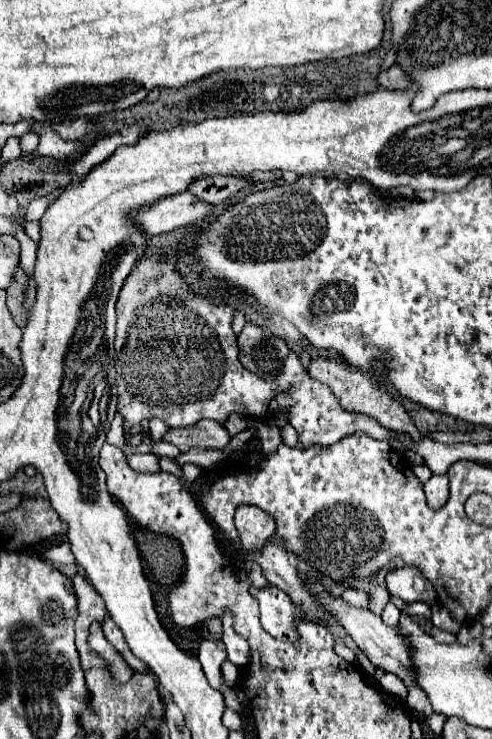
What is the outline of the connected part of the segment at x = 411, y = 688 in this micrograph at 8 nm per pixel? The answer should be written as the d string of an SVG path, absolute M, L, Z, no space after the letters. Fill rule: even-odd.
M408 683L406 703L408 703L410 709L416 709L416 711L420 711L420 713L424 713L424 715L432 715L432 707L430 707L430 703L426 701L424 691L422 691L418 685L414 685L414 683Z

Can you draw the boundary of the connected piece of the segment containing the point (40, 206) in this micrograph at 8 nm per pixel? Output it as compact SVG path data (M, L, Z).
M56 189L54 193L50 193L50 195L46 195L46 197L38 197L38 199L34 199L34 201L30 203L30 207L26 209L26 221L40 219L40 217L44 215L44 211L48 209L48 205L50 205L62 191L64 191L64 189Z

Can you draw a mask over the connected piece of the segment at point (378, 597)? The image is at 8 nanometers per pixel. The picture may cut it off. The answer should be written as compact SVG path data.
M372 583L372 585L370 585L370 593L372 593L370 611L376 613L376 615L380 615L382 609L384 609L384 605L386 605L386 601L390 599L390 595L388 595L388 591L386 591L382 585L378 585L378 583Z

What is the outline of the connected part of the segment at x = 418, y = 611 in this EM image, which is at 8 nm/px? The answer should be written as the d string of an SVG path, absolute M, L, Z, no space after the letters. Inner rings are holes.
M408 603L406 605L406 609L404 609L404 613L408 613L408 615L412 615L412 617L424 617L424 619L430 619L430 605L426 605L426 603Z

